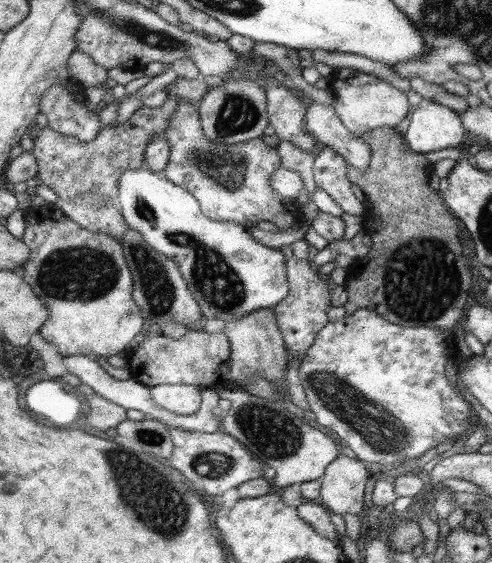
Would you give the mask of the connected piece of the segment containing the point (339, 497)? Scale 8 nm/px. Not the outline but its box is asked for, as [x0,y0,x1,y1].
[320,455,372,522]

